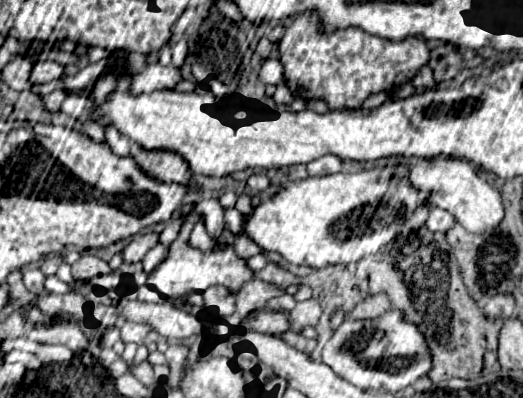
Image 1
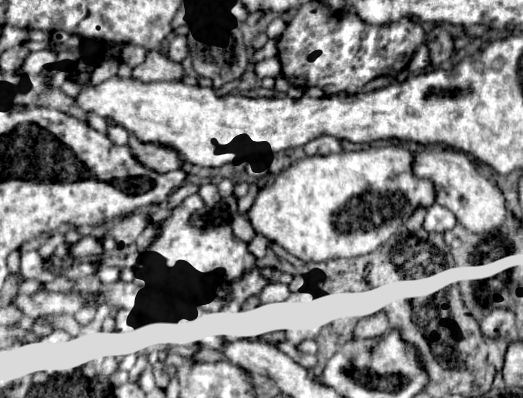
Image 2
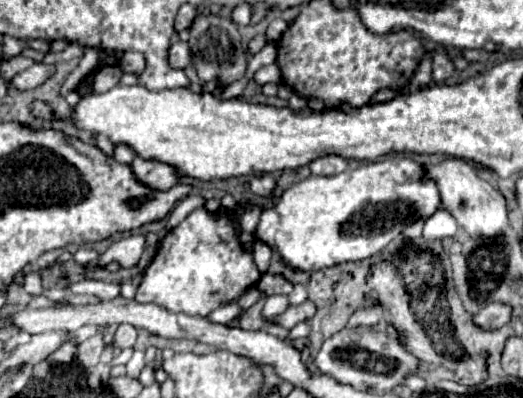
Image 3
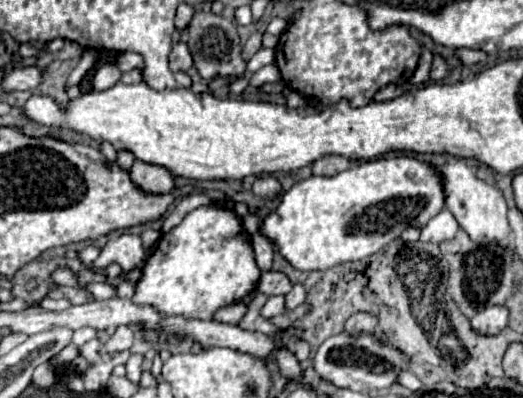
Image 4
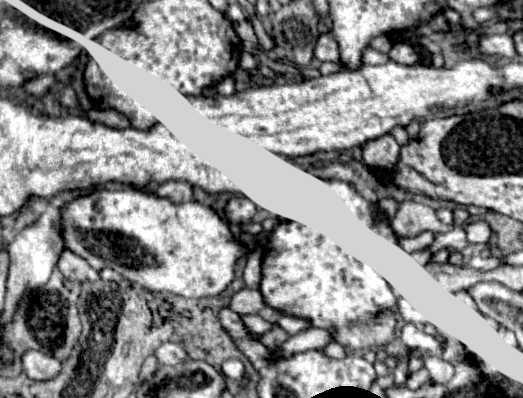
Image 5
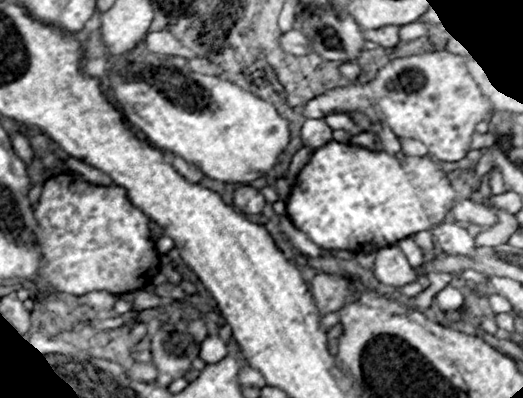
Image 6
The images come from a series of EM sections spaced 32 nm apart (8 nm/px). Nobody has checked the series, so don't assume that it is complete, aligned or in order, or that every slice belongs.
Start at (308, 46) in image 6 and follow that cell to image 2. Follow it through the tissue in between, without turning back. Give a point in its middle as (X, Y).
(376, 327)

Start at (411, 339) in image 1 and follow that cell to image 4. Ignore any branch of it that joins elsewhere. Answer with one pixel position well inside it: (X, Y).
(357, 363)

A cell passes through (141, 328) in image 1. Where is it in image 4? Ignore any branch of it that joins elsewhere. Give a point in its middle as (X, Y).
(123, 337)

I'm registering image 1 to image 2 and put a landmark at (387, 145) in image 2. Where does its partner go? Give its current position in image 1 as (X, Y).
(390, 161)

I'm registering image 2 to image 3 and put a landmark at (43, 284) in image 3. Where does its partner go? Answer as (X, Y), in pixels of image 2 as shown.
(39, 266)

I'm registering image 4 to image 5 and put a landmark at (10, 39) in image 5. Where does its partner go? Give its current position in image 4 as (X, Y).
(490, 9)

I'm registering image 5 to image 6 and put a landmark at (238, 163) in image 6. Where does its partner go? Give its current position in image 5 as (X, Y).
(205, 234)

